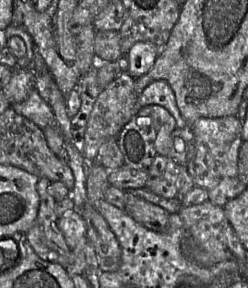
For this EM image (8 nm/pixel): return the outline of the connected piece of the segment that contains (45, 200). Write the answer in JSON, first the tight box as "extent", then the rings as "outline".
{"extent":[25,177,72,268],"outline":[[[45,177],[37,183],[36,189],[40,197],[38,215],[25,238],[41,259],[67,268],[72,261],[72,249],[57,226],[57,201],[50,193],[51,183]]]}

